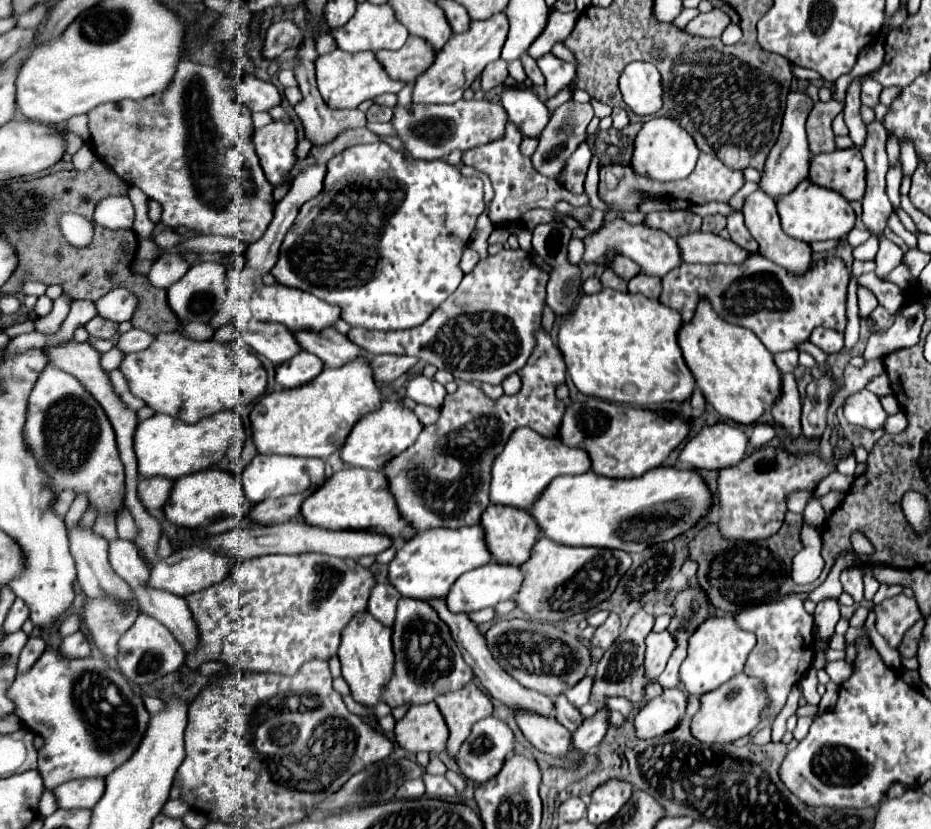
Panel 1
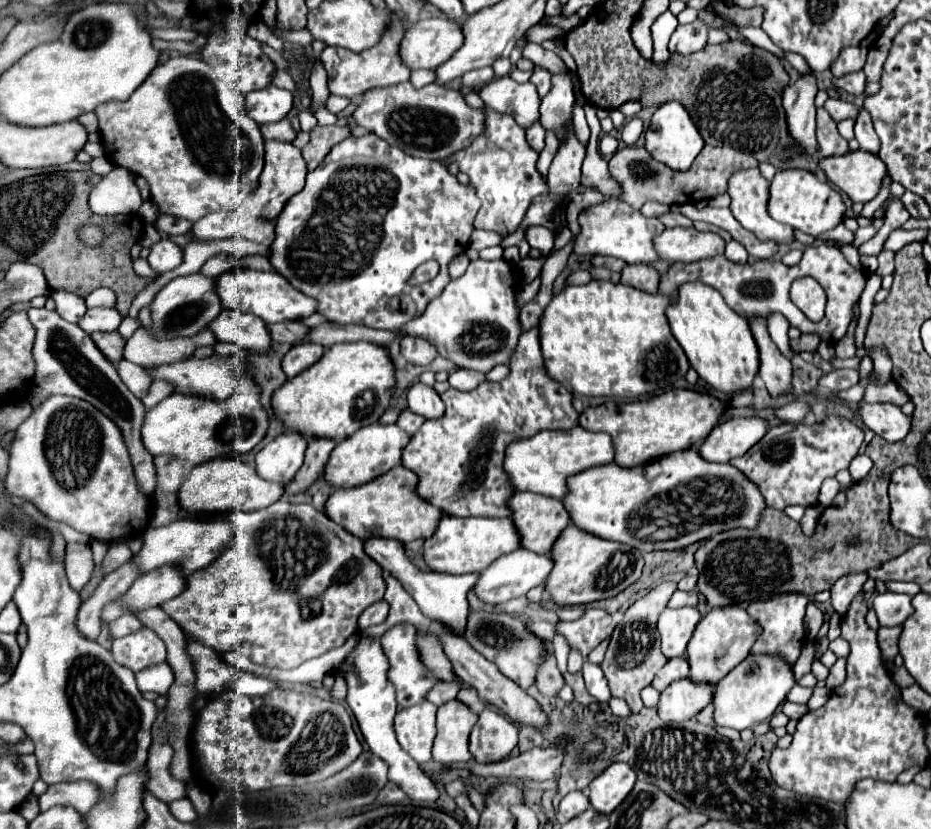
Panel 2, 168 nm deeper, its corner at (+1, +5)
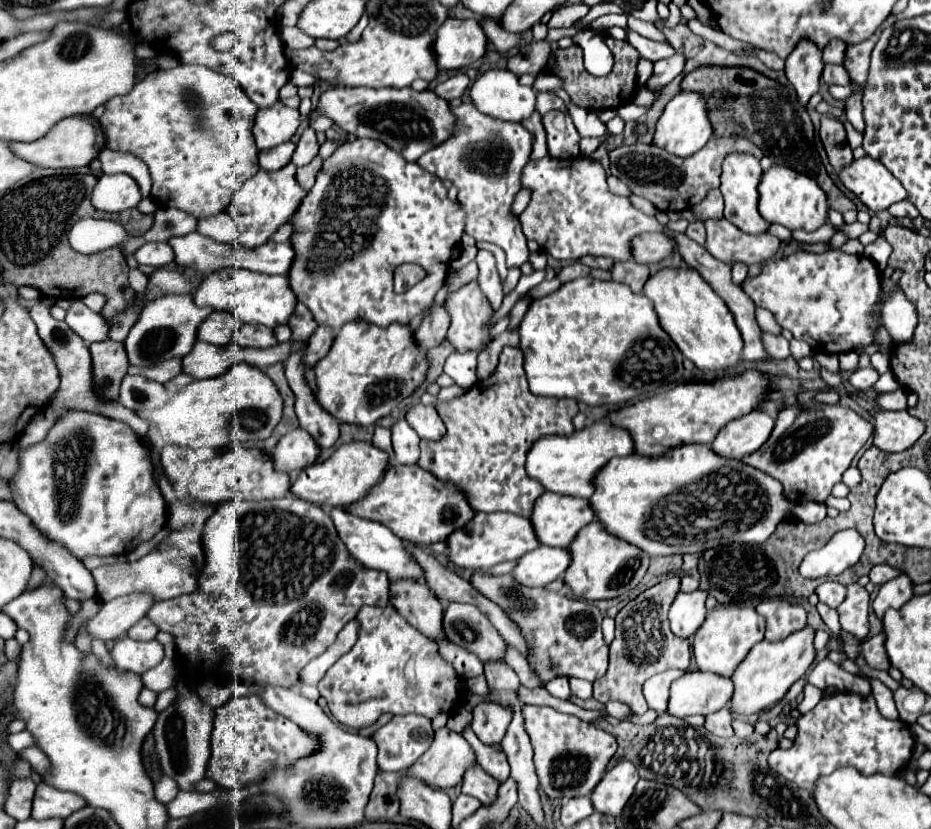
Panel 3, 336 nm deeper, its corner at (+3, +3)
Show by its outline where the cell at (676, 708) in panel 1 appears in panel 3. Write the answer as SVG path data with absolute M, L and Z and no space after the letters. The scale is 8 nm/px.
M687 671L683 677L671 683L667 713L673 717L709 715L729 703L733 683L729 677L717 677L715 673Z

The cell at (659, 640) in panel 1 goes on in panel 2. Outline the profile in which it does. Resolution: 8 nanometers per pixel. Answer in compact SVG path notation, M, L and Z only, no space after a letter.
M679 607L665 609L659 617L659 633L661 633L661 649L665 657L679 657L685 653L685 647L701 621L701 613L697 607Z

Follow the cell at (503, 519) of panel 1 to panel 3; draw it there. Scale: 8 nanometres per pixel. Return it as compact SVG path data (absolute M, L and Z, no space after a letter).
M543 493L533 505L531 523L541 545L567 547L573 537L593 521L593 511L587 499Z

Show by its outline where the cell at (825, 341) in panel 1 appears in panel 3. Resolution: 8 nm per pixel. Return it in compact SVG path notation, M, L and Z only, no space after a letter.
M765 333L765 349L769 349L769 353L773 353L775 359L787 359L791 355L789 341L781 335L775 337L771 333Z

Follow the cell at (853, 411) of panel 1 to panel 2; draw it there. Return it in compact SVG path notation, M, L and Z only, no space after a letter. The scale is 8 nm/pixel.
M863 403L859 409L859 415L863 417L865 425L875 431L879 437L895 443L907 437L911 431L911 417L905 415L897 405L871 405Z

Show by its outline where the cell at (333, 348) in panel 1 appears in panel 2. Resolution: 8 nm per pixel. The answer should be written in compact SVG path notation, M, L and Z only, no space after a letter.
M297 321L297 323L275 323L275 325L267 325L269 329L269 335L273 341L277 343L295 343L295 341L301 341L309 329Z

